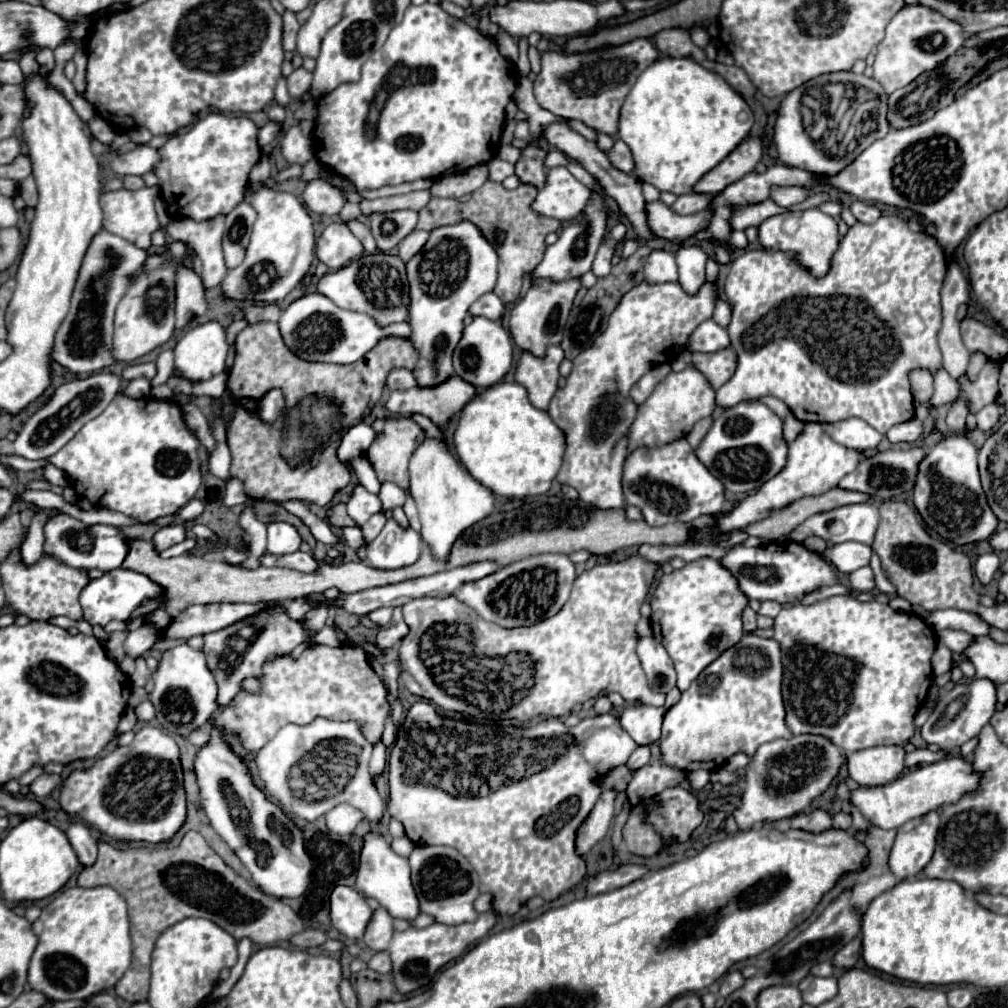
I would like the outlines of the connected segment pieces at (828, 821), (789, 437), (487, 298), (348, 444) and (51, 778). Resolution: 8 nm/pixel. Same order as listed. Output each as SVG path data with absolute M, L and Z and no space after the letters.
M813 808L807 812L801 812L791 818L791 828L807 830L807 832L823 832L829 830L833 824L833 816L823 808Z
M789 414L789 416L785 418L785 424L783 424L783 438L785 438L787 442L793 442L793 440L799 436L801 430L803 430L803 422L799 422L793 414Z
M487 292L471 304L469 314L471 316L485 316L489 320L499 320L503 310L505 310L505 304L499 300L499 296L495 296L495 292Z
M364 422L349 428L343 438L341 438L341 444L337 448L337 456L341 462L347 462L349 458L357 458L361 456L373 442L375 438L375 432L371 426L366 425Z
M41 774L29 788L31 788L31 792L35 794L35 796L39 796L39 798L43 798L43 796L49 796L59 784L63 782L63 778L59 776L59 774Z

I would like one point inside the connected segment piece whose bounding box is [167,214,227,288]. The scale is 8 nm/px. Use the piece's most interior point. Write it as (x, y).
(205, 237)

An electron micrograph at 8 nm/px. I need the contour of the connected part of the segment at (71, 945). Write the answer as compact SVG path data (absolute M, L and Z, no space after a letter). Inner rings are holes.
M111 886L60 890L33 922L33 932L39 944L29 964L29 984L49 1000L83 1000L113 988L131 964L127 902Z

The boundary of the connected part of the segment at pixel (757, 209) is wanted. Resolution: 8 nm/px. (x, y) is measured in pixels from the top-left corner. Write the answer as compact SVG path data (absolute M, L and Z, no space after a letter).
M771 198L761 202L761 204L755 204L755 206L747 206L747 208L737 208L731 216L731 226L735 230L745 230L749 226L759 226L763 220L767 220L769 216L775 216L775 214L781 214L781 212L789 212L787 208L775 204Z

